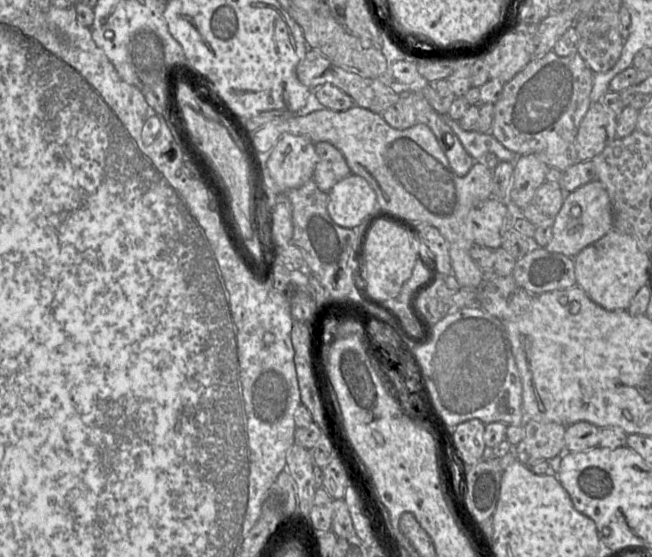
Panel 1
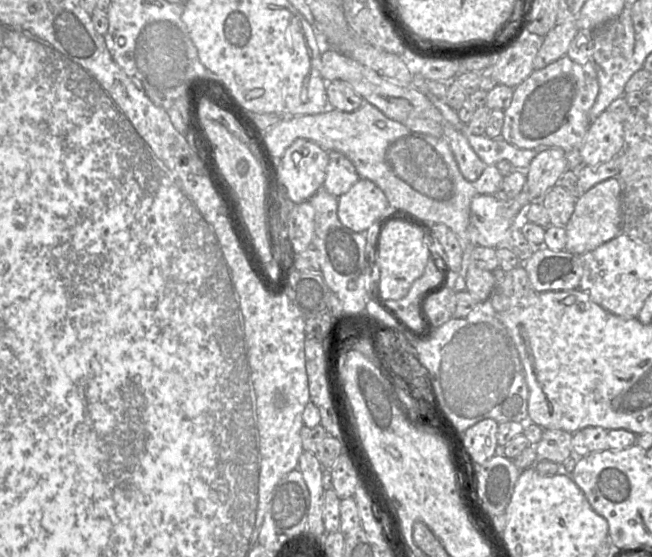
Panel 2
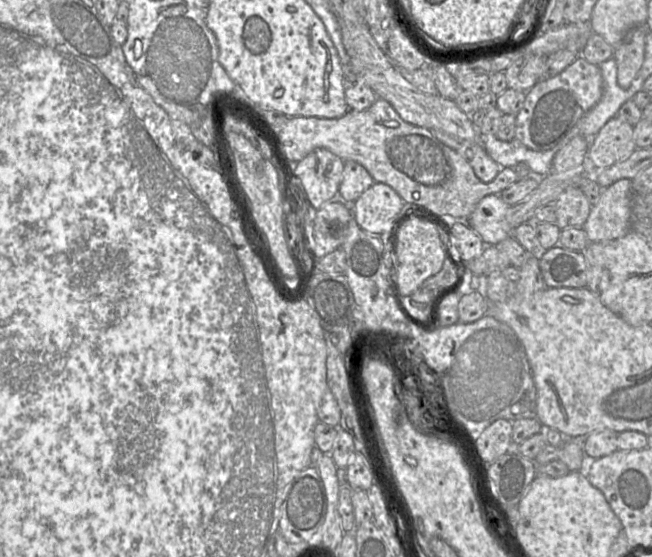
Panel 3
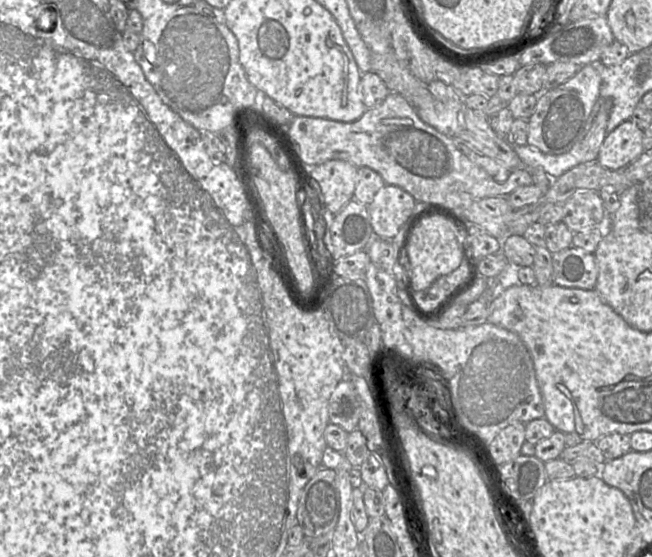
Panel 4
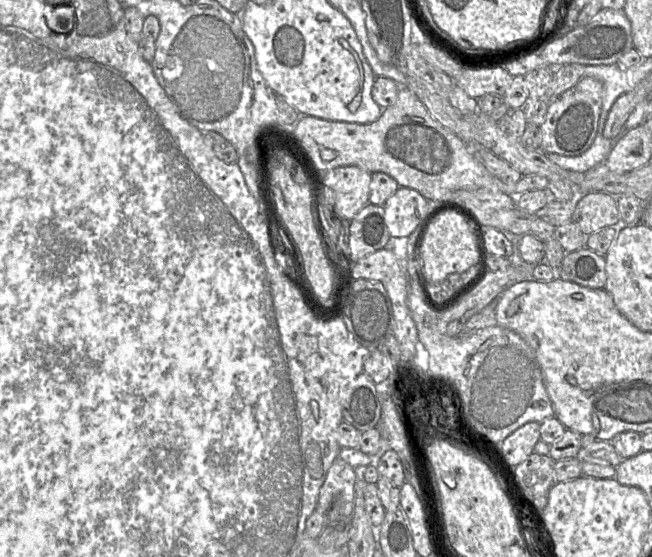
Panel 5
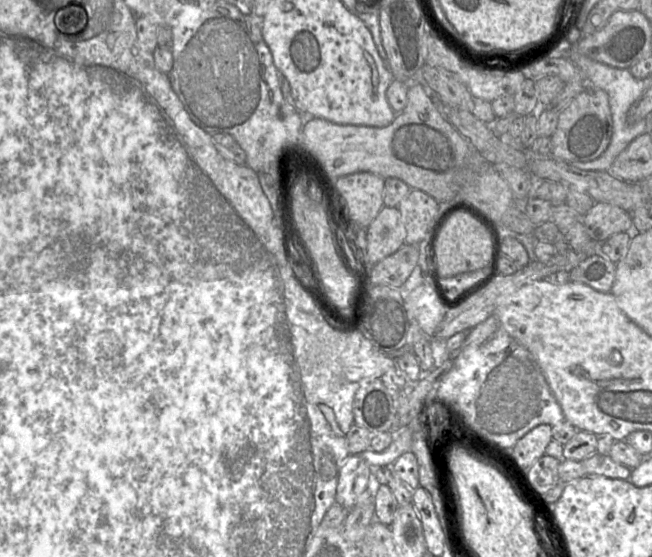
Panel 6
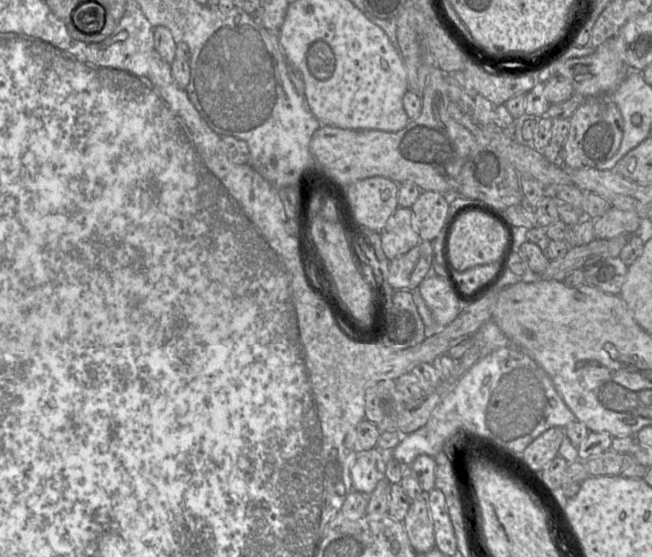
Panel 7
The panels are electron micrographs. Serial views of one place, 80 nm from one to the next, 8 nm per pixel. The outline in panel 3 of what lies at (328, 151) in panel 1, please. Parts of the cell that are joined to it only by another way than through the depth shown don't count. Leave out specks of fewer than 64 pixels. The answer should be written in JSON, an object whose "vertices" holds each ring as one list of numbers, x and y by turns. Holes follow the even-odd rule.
{"vertices":[[352,160,344,161,343,177,339,186,339,197,345,202,353,203,375,181,362,165]]}

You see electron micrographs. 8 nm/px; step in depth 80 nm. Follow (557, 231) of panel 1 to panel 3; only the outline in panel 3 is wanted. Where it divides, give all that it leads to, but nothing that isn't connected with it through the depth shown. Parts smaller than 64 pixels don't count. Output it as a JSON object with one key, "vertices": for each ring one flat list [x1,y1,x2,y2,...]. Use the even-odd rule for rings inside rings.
{"vertices":[[621,179,601,189,599,199,592,203,587,220,582,226,589,243,605,242,624,237,631,231,632,179]]}

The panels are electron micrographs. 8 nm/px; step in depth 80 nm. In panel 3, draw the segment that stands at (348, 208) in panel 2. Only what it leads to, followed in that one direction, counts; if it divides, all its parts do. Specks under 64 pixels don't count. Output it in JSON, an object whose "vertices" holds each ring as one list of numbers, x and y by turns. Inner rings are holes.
{"vertices":[[375,182,352,203,357,225,369,233,394,233,402,217,416,204,406,204,390,186]]}

